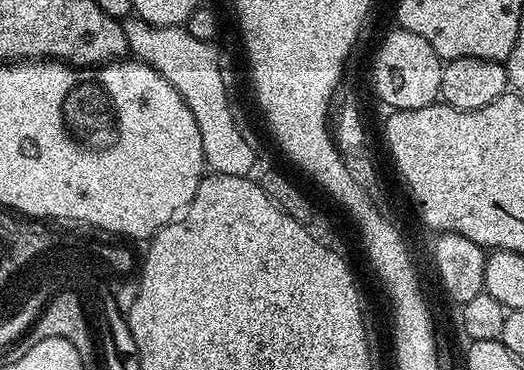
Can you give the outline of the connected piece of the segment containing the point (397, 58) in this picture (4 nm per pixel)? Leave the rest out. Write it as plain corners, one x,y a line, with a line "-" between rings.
396,27
393,33
384,37
380,50
376,53
376,62
372,65
372,85
376,93
389,106
389,110
417,109
437,104
441,100
442,71
444,65
439,55
422,39
410,31

